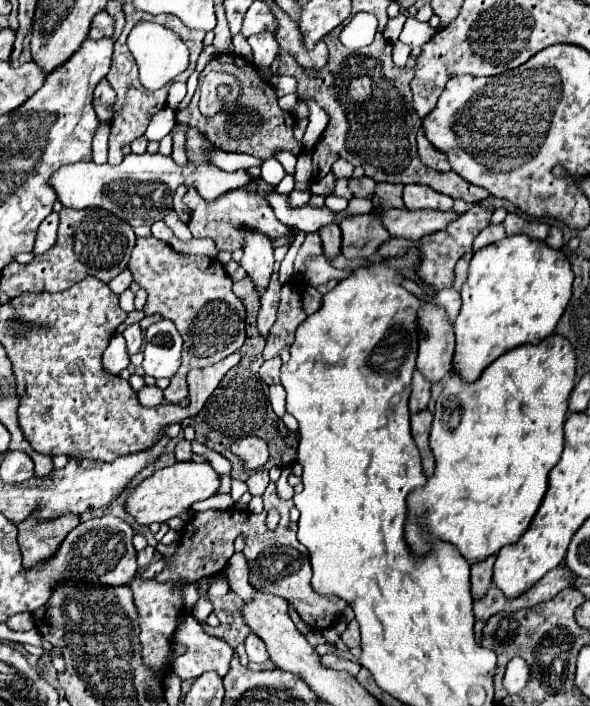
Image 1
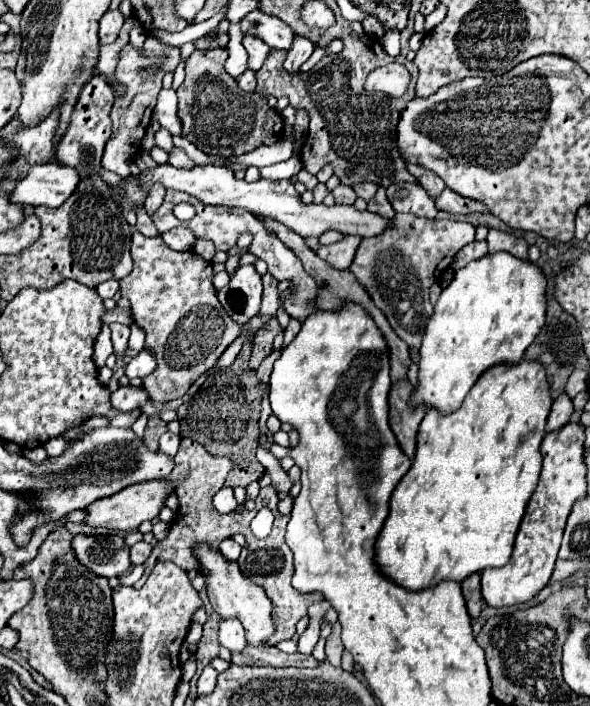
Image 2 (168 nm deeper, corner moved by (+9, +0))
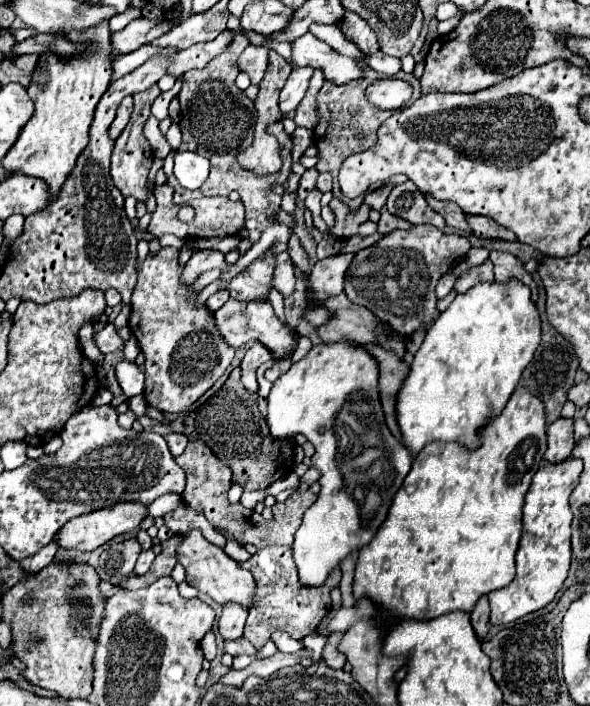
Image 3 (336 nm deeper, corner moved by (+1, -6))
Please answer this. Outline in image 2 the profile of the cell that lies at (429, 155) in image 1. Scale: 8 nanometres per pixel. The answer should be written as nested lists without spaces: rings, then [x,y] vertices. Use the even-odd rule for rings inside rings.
[[[408,166],[408,172],[418,180],[418,184],[426,190],[426,194],[436,200],[440,196],[440,192],[446,188],[444,182],[436,176],[436,174],[430,174],[430,170],[422,170],[420,166]]]

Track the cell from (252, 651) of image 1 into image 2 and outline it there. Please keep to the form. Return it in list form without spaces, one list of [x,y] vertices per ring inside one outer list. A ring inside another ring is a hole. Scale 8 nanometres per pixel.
[[[236,618],[220,620],[220,624],[218,624],[218,642],[220,642],[220,646],[228,648],[230,652],[244,650],[244,646],[246,646],[246,636],[244,634],[246,632]]]

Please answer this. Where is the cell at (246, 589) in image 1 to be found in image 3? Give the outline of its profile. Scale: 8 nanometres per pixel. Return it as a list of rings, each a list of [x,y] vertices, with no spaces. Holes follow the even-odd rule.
[[[228,540],[226,546],[222,548],[230,558],[234,558],[236,562],[246,562],[250,558],[250,554],[248,554],[248,550],[242,546],[242,544],[238,544],[238,542],[234,540]]]

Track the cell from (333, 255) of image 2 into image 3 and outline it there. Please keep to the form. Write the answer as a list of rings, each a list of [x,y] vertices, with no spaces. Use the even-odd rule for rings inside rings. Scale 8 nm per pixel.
[[[336,254],[314,264],[308,278],[308,290],[312,292],[310,298],[314,302],[322,302],[344,290],[344,276],[352,258],[354,254]]]

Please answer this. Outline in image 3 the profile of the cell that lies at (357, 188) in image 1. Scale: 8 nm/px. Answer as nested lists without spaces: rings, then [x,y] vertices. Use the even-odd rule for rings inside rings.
[[[384,184],[384,186],[380,186],[380,188],[372,190],[372,192],[368,192],[368,194],[364,196],[364,202],[366,202],[370,208],[380,210],[380,208],[386,204],[386,200],[388,200],[390,190],[392,190],[392,184]]]

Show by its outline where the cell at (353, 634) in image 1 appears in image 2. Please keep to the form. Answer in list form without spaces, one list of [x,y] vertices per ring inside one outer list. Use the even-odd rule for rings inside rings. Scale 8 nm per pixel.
[[[336,622],[332,626],[332,634],[326,638],[326,658],[332,662],[332,666],[340,666],[340,656],[342,656],[342,638],[340,638],[340,624]]]

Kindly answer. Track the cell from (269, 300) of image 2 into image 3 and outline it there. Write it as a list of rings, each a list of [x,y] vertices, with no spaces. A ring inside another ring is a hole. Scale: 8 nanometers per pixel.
[[[286,252],[276,254],[276,266],[274,266],[274,288],[282,296],[290,296],[294,292],[294,264]]]

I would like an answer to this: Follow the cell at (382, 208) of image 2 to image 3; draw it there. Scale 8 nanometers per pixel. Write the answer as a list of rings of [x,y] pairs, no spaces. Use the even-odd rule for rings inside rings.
[[[382,208],[380,210],[380,222],[378,222],[378,232],[384,236],[384,234],[388,234],[388,232],[392,232],[392,230],[396,230],[396,228],[410,228],[412,224],[410,222],[406,222],[406,220],[402,220],[402,218],[398,218],[398,216],[394,216],[394,214],[390,214],[390,212],[386,212],[386,208]]]

